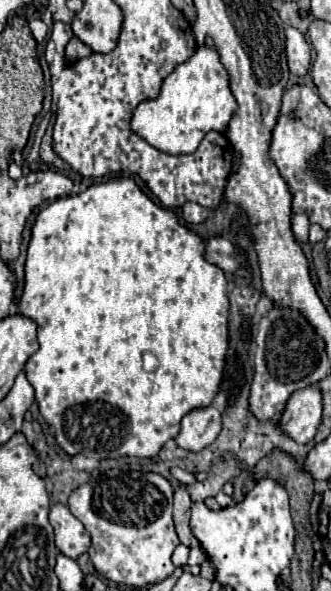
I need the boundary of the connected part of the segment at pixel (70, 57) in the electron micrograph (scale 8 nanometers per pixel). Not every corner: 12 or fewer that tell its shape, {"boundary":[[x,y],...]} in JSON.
{"boundary":[[77,37],[67,43],[65,63],[77,63],[93,51]]}

